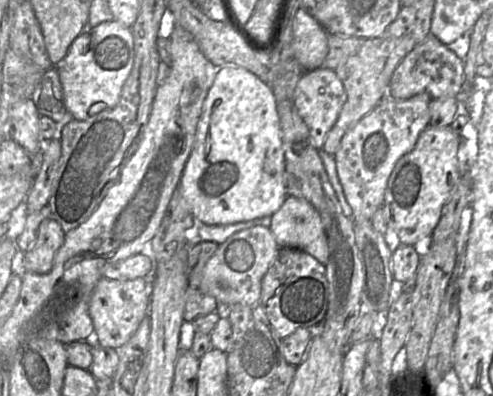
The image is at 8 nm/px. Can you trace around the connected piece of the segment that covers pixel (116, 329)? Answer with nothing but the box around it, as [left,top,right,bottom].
[88,277,150,349]

